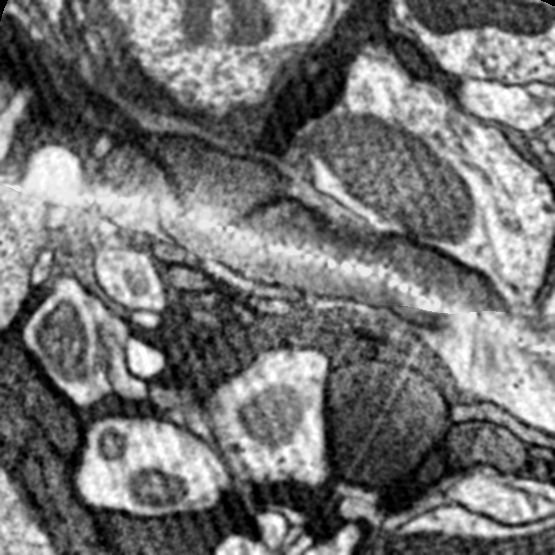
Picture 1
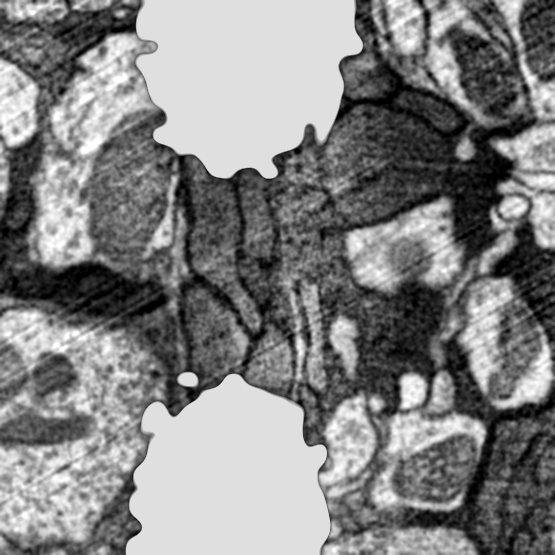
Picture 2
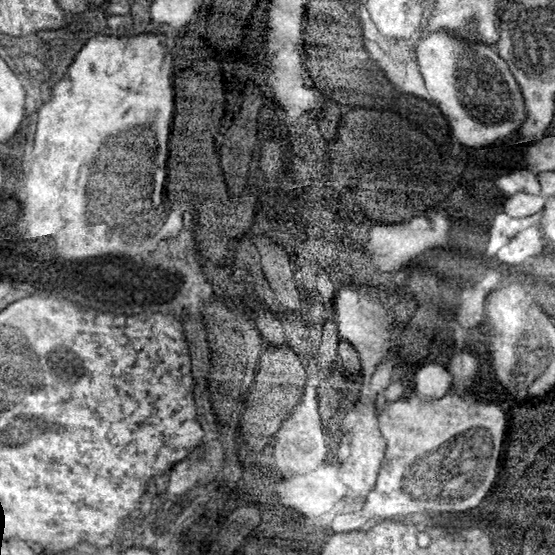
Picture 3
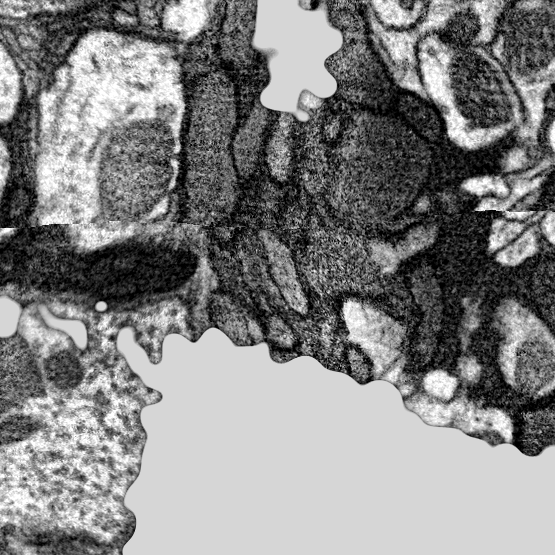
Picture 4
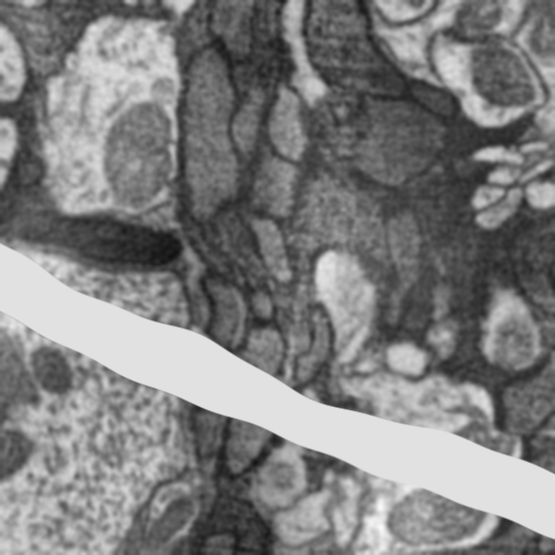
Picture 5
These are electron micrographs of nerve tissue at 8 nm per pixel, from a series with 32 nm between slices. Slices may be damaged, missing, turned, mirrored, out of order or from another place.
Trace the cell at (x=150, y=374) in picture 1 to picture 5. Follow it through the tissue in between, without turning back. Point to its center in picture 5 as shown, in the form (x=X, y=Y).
(x=407, y=358)

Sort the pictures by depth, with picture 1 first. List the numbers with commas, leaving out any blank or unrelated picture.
1, 2, 3, 4, 5

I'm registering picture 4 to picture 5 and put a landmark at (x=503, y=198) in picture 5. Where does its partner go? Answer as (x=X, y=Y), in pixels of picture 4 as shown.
(x=521, y=235)

